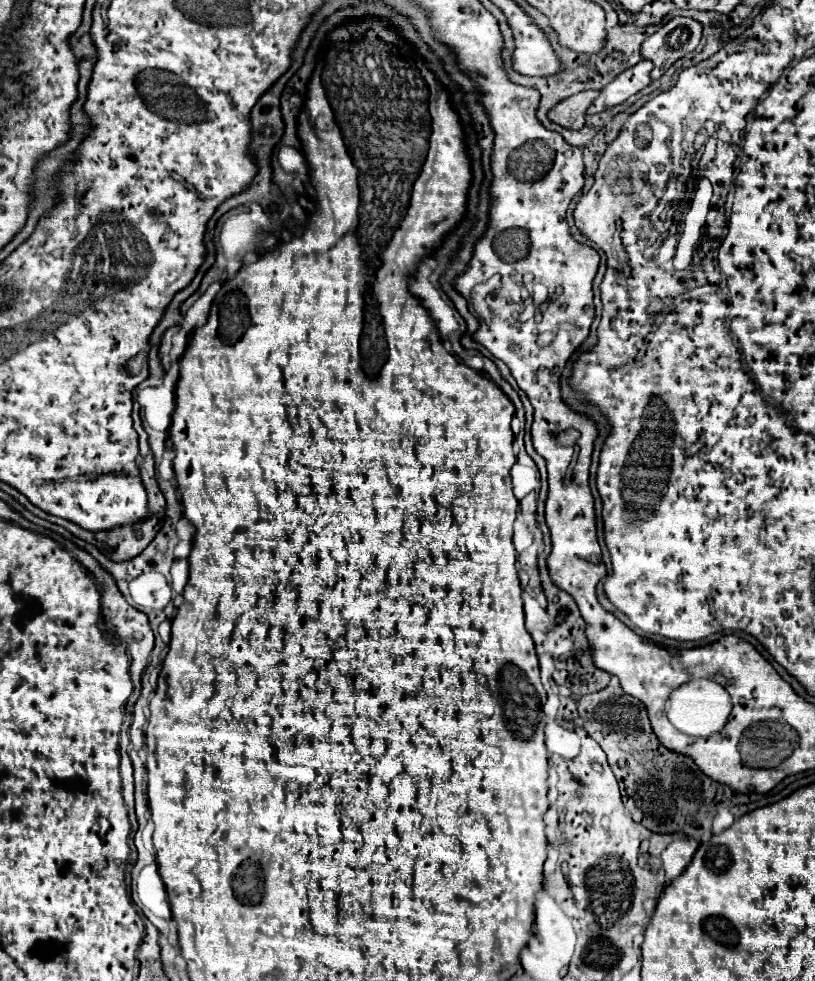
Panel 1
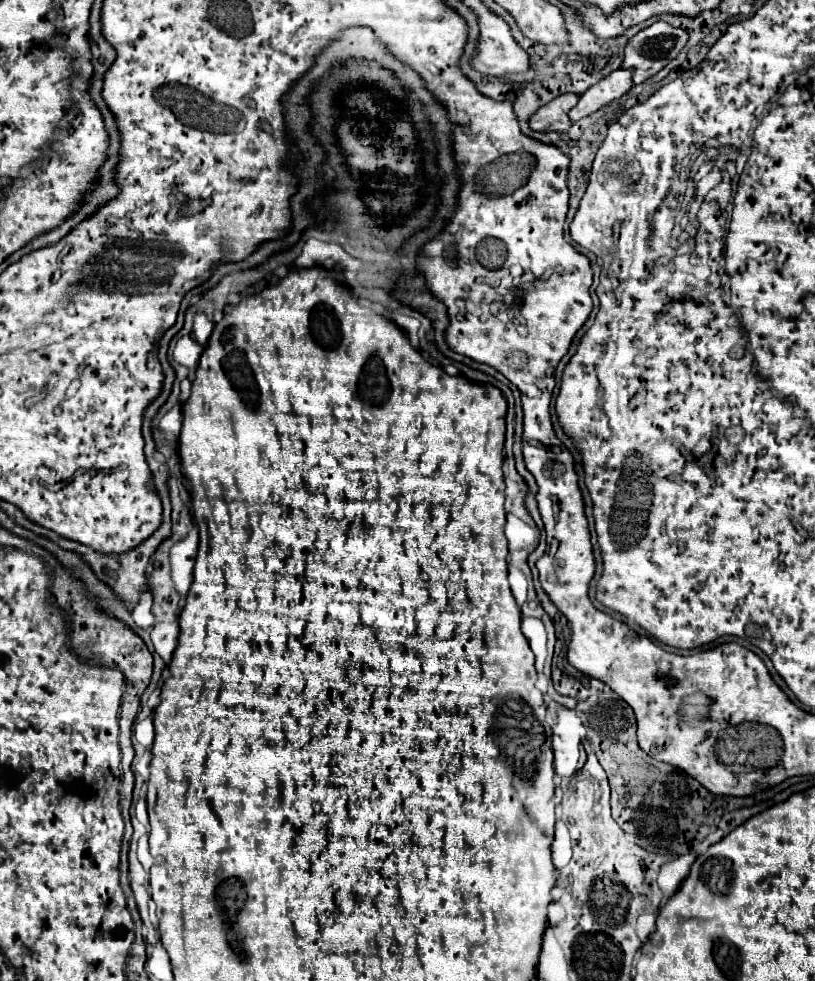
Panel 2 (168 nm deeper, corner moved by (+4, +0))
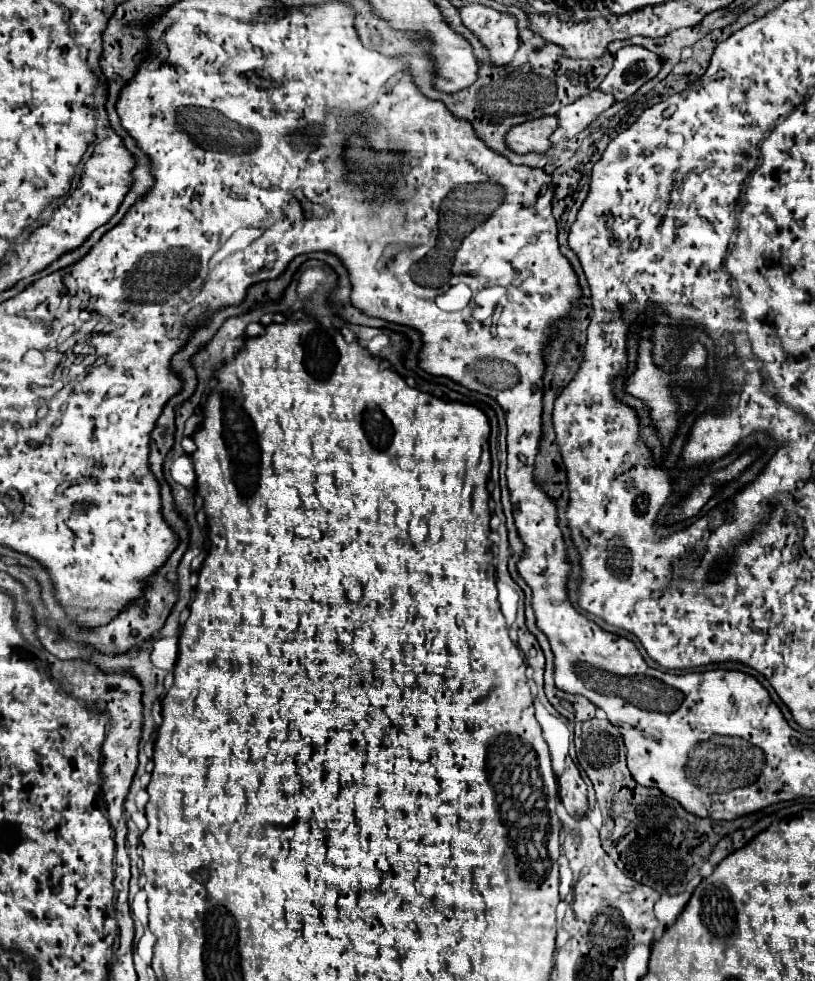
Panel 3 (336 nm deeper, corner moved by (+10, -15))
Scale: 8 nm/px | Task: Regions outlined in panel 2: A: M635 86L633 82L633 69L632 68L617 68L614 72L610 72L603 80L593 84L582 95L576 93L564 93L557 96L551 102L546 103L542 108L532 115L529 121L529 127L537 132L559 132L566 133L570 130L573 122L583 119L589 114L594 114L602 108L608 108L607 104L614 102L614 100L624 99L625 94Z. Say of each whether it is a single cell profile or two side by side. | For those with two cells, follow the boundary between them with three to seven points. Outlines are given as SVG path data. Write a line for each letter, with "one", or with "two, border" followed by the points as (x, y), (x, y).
A: two, border (579, 95), (577, 101), (568, 112), (568, 116), (573, 121)

